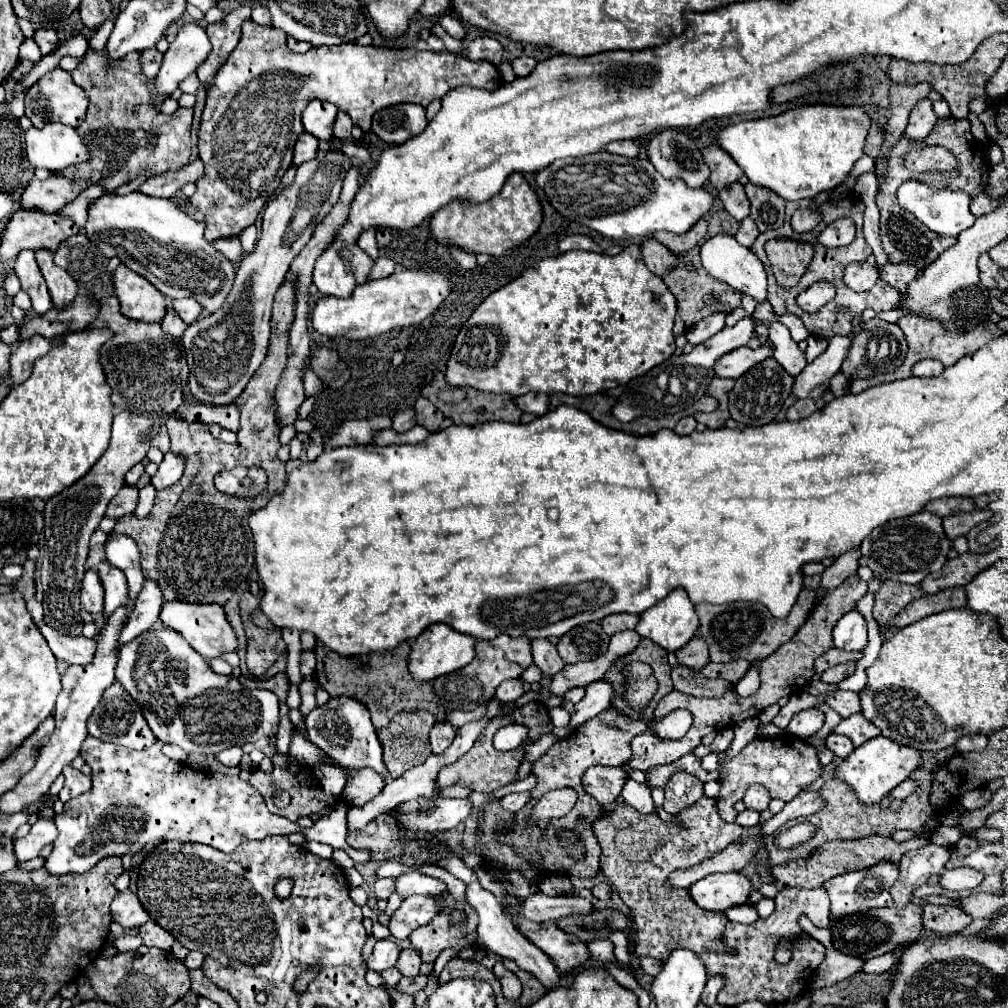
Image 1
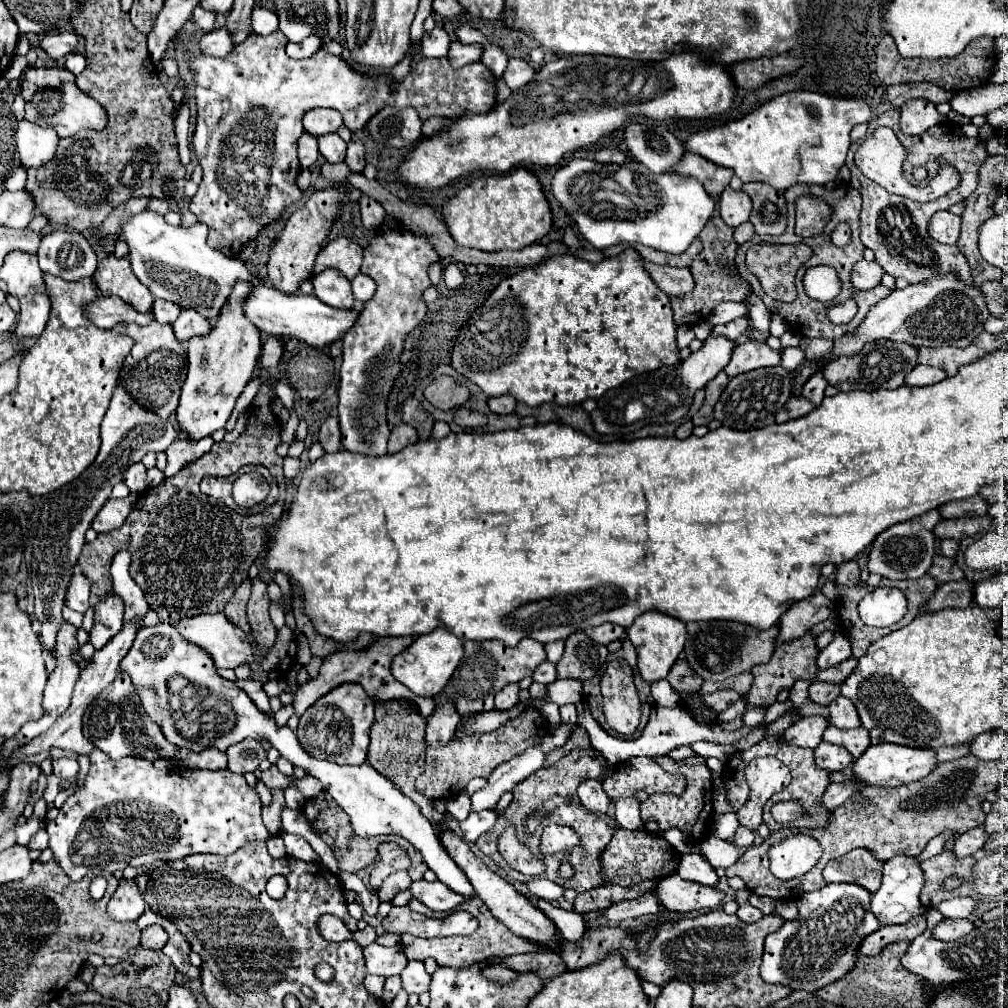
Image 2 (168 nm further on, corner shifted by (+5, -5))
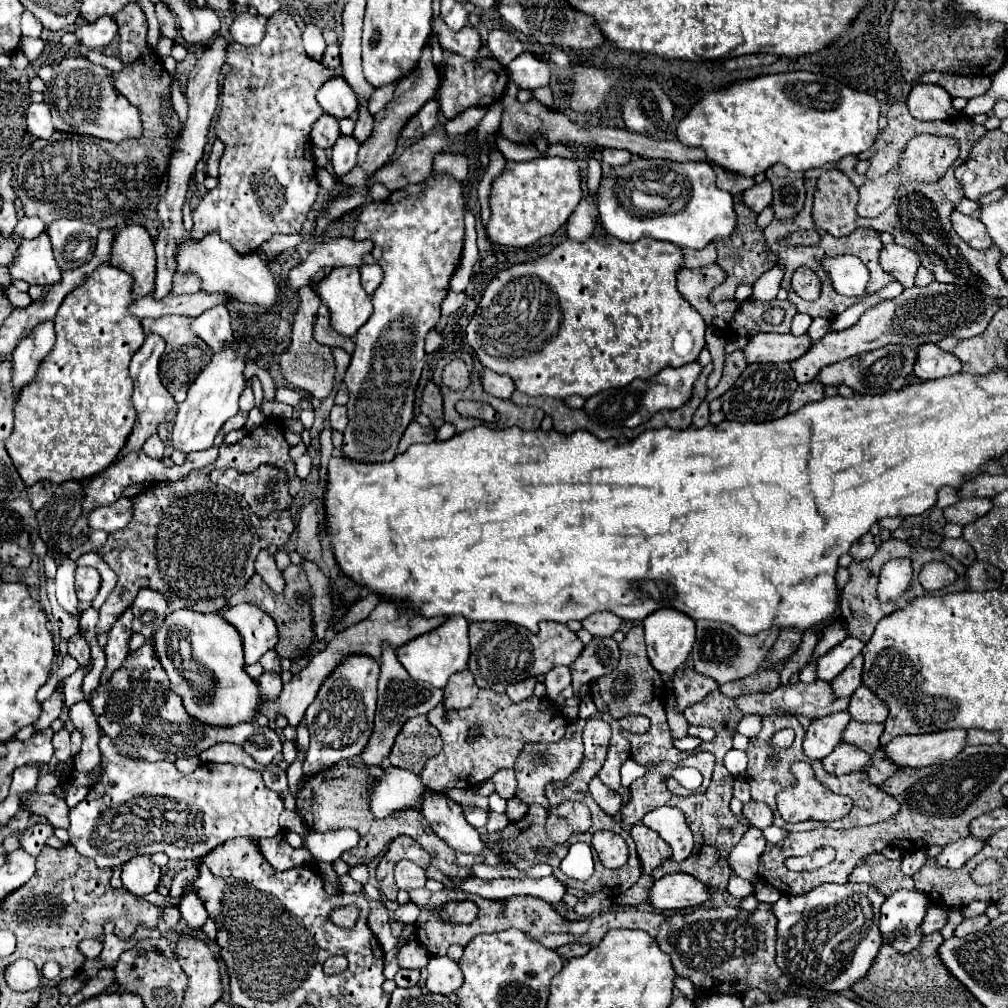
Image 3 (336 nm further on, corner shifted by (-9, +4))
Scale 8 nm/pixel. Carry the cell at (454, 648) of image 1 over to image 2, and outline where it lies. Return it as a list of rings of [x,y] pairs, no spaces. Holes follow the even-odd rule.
[[[438,627],[426,635],[418,635],[416,641],[406,651],[396,655],[390,665],[390,671],[392,671],[394,679],[400,681],[402,685],[406,685],[414,695],[434,697],[444,689],[444,685],[452,677],[454,669],[458,667],[462,655],[464,655],[462,639],[454,637],[454,633],[446,631],[444,627]]]

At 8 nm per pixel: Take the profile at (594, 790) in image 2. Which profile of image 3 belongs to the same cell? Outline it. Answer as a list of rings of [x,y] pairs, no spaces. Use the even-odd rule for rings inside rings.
[[[592,778],[590,780],[590,794],[592,794],[592,798],[596,800],[596,804],[604,810],[604,812],[608,812],[610,816],[614,816],[618,810],[620,810],[620,806],[622,806],[622,796],[618,794],[618,792],[614,792],[614,790],[610,790],[604,782],[600,782],[598,778]]]

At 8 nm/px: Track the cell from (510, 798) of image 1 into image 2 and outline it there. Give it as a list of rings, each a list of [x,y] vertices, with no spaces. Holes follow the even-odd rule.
[[[486,809],[486,811],[472,811],[468,815],[468,819],[460,821],[460,831],[464,841],[474,843],[480,835],[484,835],[486,831],[490,831],[490,827],[496,823],[498,815],[494,813],[494,809]]]

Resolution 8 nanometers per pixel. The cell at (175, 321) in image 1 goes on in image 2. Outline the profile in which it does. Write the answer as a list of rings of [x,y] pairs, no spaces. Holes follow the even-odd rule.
[[[154,299],[152,313],[156,315],[158,323],[174,323],[176,317],[180,315],[180,311],[182,311],[182,307],[174,305],[172,301],[158,301],[158,299]]]

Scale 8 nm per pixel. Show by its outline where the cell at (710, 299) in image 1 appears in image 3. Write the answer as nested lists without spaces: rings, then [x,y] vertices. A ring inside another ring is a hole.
[[[736,202],[734,206],[734,212],[736,212],[736,226],[742,226],[742,232],[736,232],[732,236],[726,236],[726,238],[716,238],[714,244],[718,248],[718,264],[720,268],[726,272],[726,280],[716,286],[712,292],[710,292],[710,302],[722,302],[722,300],[732,300],[734,298],[734,292],[736,288],[744,282],[744,284],[754,284],[766,270],[770,270],[774,264],[776,264],[776,258],[774,254],[768,254],[764,252],[764,234],[760,228],[756,228],[756,214],[746,208],[742,202]],[[738,234],[742,238],[742,242],[738,244]]]

